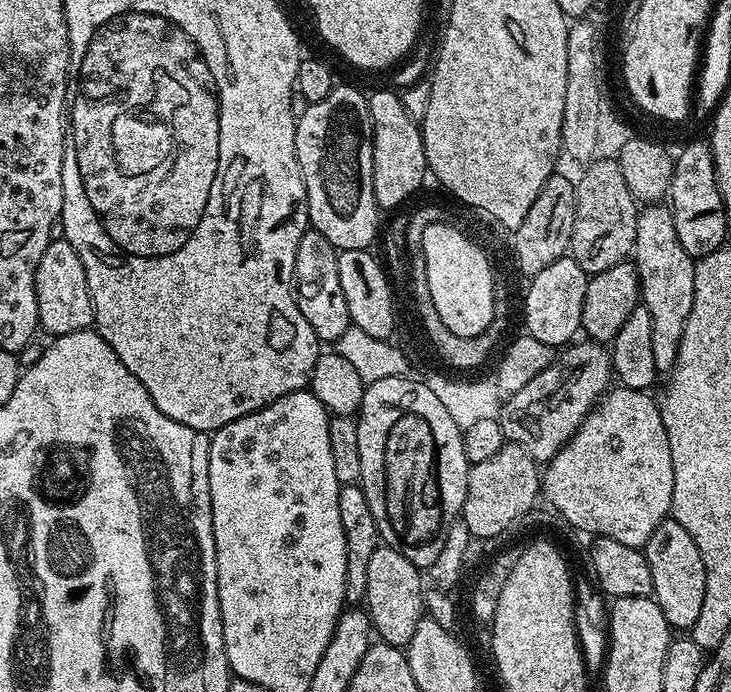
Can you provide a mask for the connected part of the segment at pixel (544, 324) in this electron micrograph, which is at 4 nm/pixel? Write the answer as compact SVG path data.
M564 255L558 262L550 262L546 270L527 281L528 293L524 296L524 324L527 335L553 346L567 345L577 339L581 331L582 302L586 302L586 286L590 276L578 266L571 255Z

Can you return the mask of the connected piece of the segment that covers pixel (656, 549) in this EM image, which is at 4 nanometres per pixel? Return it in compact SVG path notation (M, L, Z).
M669 518L650 534L642 551L650 566L650 578L654 578L651 597L662 610L669 629L691 630L694 622L698 622L698 613L702 611L702 602L706 598L706 566L702 566L702 554L698 554L694 538L690 538L679 522Z

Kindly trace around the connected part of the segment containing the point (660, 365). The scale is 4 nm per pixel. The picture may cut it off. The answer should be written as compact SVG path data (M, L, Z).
M657 202L641 207L636 214L636 246L634 249L636 273L640 279L642 306L650 310L654 322L654 366L657 373L671 373L678 358L686 320L694 306L694 270L696 260L678 242L678 230L674 226L671 207Z

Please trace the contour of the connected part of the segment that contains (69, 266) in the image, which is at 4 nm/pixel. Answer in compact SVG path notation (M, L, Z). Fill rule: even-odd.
M66 239L49 240L36 267L36 301L38 302L39 327L49 332L49 337L65 336L91 329L94 324L92 299L88 293L86 270L82 258Z

